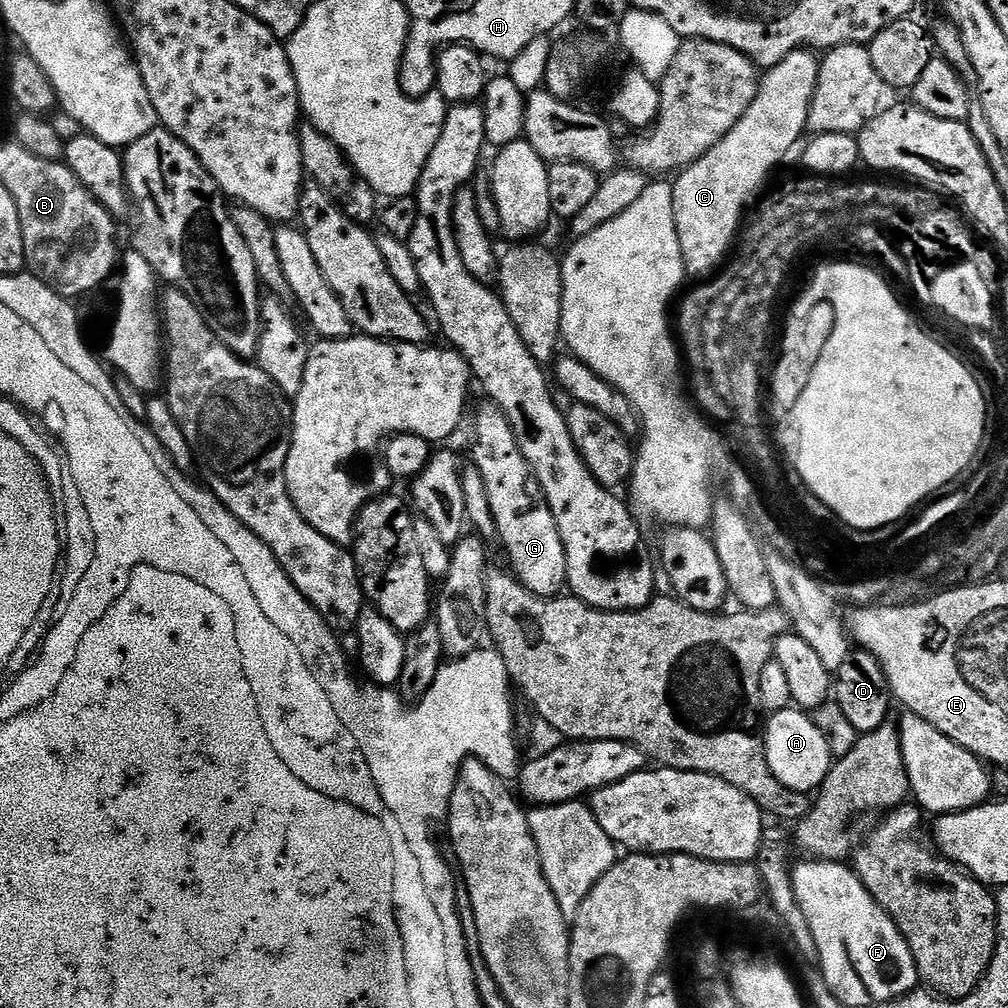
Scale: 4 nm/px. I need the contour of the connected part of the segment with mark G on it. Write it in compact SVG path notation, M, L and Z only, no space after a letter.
M492 402L486 404L476 416L476 445L472 448L470 460L478 466L478 470L482 470L482 482L486 482L486 498L490 498L490 510L494 514L499 543L504 543L504 552L512 563L511 571L521 584L539 596L555 597L565 587L568 571L566 570L566 550L562 546L562 538L554 522L552 507L548 505L543 490L540 489L538 481L532 474L531 466L527 464L522 450L519 449L515 432L506 414L496 404Z

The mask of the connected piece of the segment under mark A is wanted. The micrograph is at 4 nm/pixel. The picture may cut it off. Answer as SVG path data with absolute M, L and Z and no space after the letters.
M796 706L773 711L763 725L762 735L766 762L774 778L778 778L778 782L792 792L815 793L832 768L834 757L823 732L818 730L811 715Z

